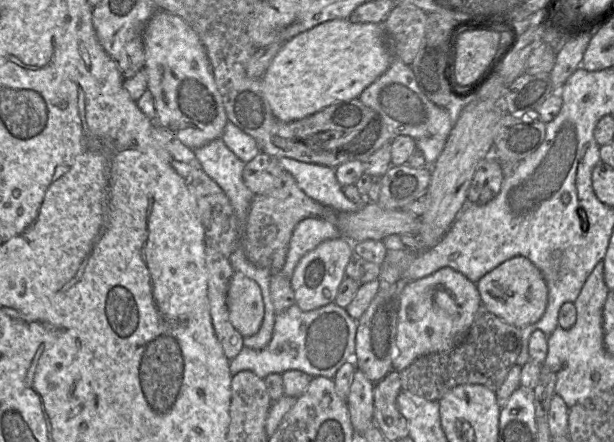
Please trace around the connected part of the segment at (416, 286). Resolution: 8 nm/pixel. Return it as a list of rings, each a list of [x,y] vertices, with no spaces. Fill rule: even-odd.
[[[450,267],[407,283],[400,295],[393,369],[401,372],[422,356],[452,350],[467,334],[481,305],[476,284]]]

